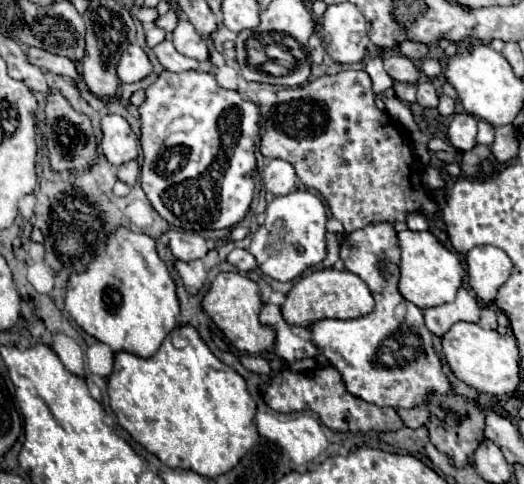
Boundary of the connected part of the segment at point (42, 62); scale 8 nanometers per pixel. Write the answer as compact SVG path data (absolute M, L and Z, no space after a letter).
M28 48L28 58L32 60L32 64L36 64L38 68L44 68L52 74L58 74L58 76L66 76L70 80L74 80L80 88L84 88L82 80L80 80L80 72L78 72L78 66L76 62L72 62L70 58L64 58L64 56L56 56L56 54L50 54L50 52L44 52L40 48Z

